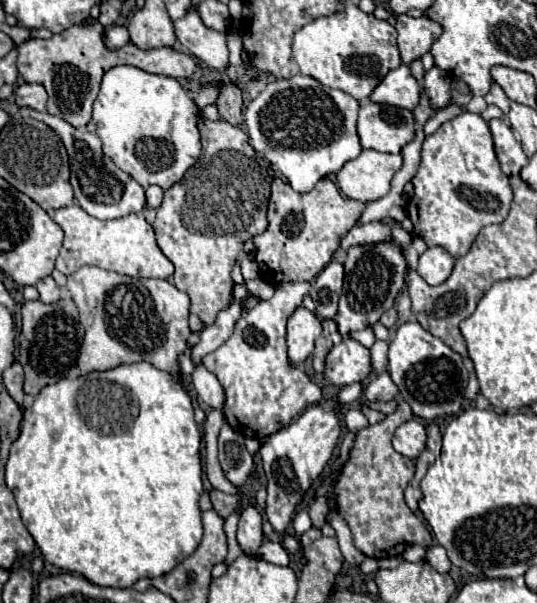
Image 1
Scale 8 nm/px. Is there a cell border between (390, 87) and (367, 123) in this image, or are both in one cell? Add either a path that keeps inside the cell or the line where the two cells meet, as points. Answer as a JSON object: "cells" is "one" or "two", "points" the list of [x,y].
{"cells":"two","points":[[369,100],[373,101],[374,103],[393,105],[396,107],[403,107],[404,109],[413,110]]}

